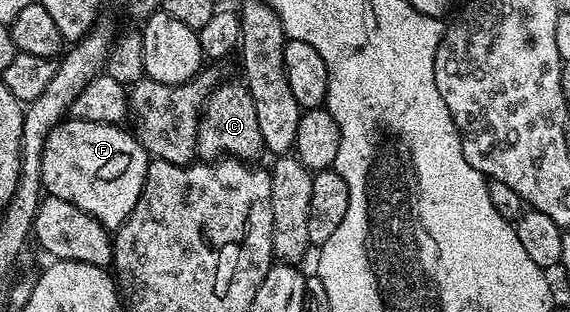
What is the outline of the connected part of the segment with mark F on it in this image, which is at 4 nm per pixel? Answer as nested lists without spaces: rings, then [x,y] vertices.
[[[64,118],[45,138],[45,150],[41,154],[41,178],[46,195],[65,198],[93,218],[97,218],[109,230],[117,230],[129,218],[133,206],[143,189],[147,177],[149,157],[139,145],[138,139],[126,127],[101,122],[85,122]]]

